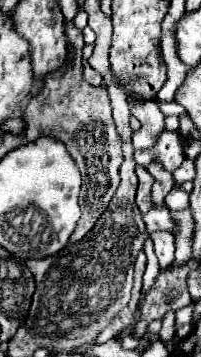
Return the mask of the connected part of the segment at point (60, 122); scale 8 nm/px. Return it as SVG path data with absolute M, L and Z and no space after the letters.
M67 26L65 39L68 47L75 47L77 60L71 64L63 64L61 70L53 70L45 76L45 84L37 96L33 96L23 112L25 116L25 136L33 142L37 136L53 136L61 140L83 176L83 188L79 196L81 218L77 222L75 232L71 234L69 242L79 242L99 220L99 216L107 210L109 200L113 198L119 186L119 166L121 166L121 138L115 132L113 116L111 116L111 100L107 88L99 86L93 88L83 80L81 68L81 48L83 48L83 34L81 30Z

